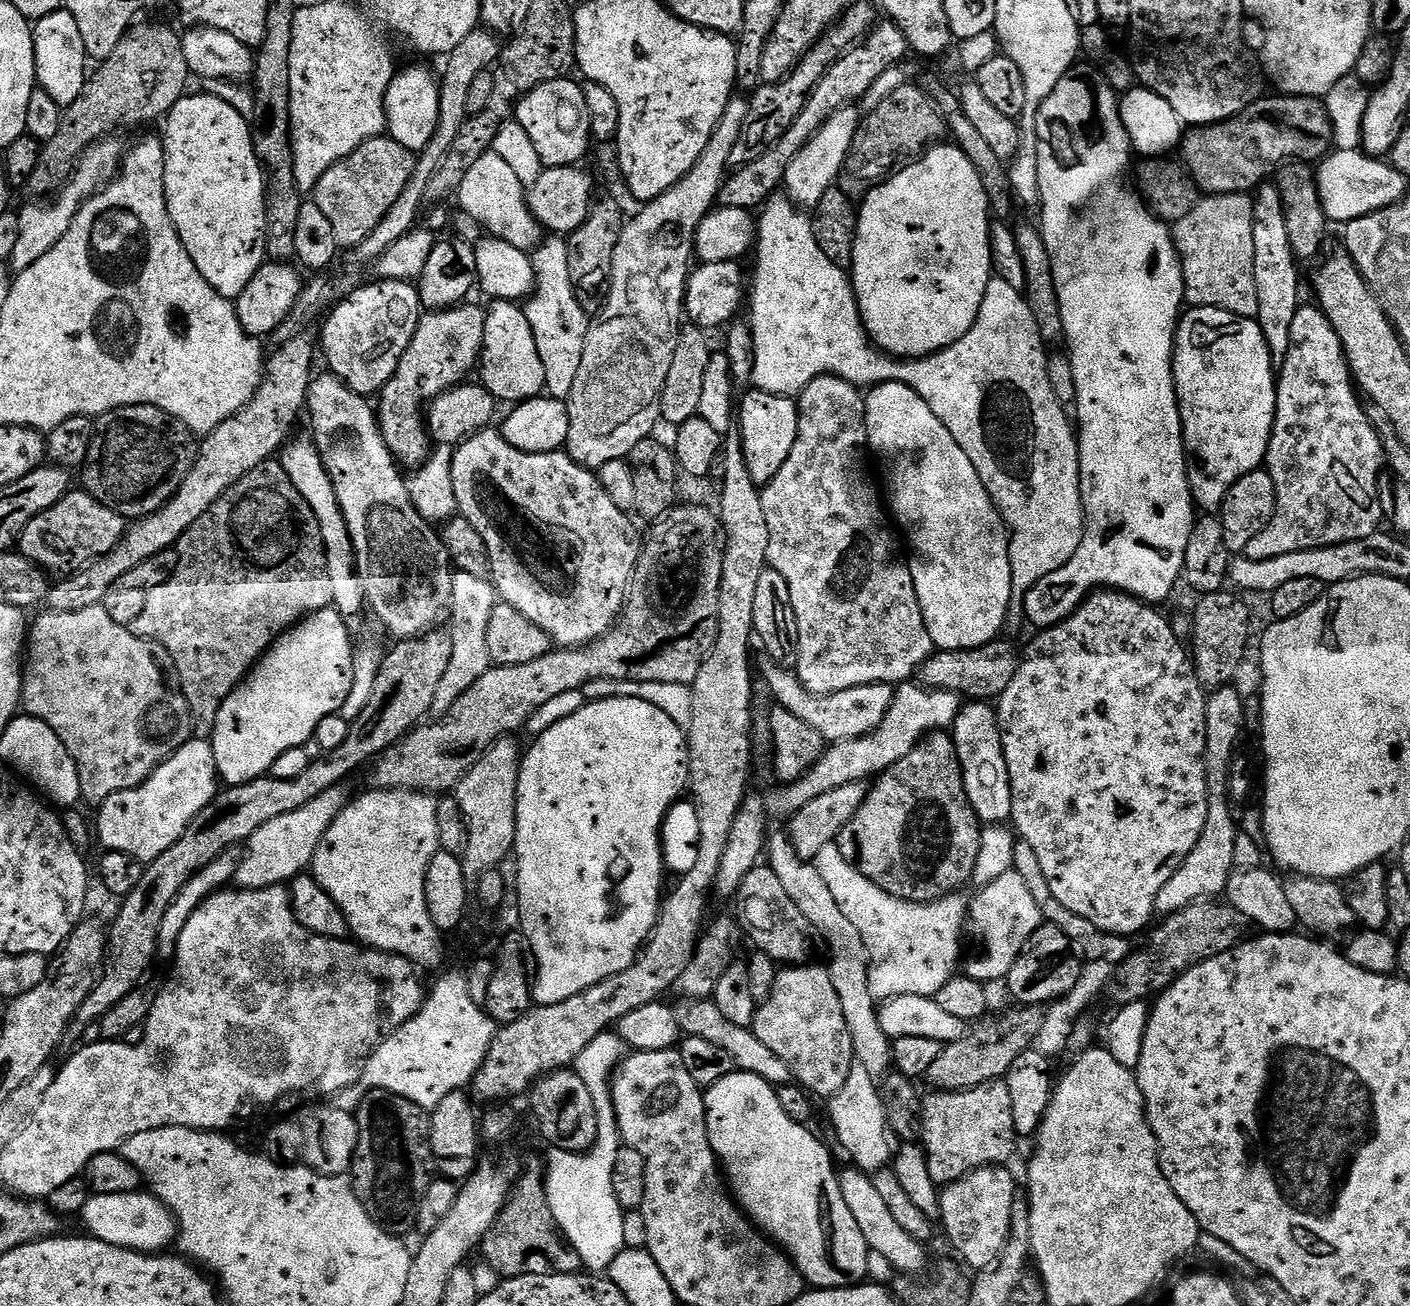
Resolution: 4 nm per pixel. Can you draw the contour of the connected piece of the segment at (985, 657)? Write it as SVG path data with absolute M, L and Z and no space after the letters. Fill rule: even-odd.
M997 638L988 644L966 650L950 650L949 652L936 650L921 666L918 680L925 688L953 692L972 702L992 702L1004 693L1006 686L1010 686L1021 659L1021 649L1007 644L1004 638Z

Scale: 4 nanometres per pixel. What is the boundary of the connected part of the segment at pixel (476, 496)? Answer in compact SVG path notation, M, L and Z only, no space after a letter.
M489 426L482 432L475 432L459 445L452 453L452 477L454 478L454 494L459 515L464 516L474 530L481 535L484 545L488 548L488 566L490 579L496 586L496 595L503 603L514 606L518 614L526 614L534 626L542 626L550 637L553 645L561 648L579 648L582 644L589 644L606 635L612 625L620 618L624 610L624 602L628 599L628 589L632 583L632 575L636 572L636 564L640 561L642 547L642 532L636 529L636 524L629 513L618 510L614 506L614 498L606 494L600 484L599 475L591 468L583 468L574 462L567 454L545 454L531 456L528 452L518 450L506 442L503 431Z

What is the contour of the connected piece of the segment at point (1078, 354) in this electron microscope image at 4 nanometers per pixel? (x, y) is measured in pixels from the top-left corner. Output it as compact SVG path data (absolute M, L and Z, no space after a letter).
M1087 66L1088 68L1073 67L1072 71L1066 73L1058 82L1058 86L1054 86L1054 90L1050 94L1050 98L1046 98L1046 102L1042 102L1042 106L1036 109L1036 141L1038 142L1038 186L1040 187L1039 211L1044 211L1044 217L1038 221L1039 227L1044 233L1044 241L1046 242L1046 250L1050 250L1050 262L1054 266L1054 286L1058 290L1058 302L1062 306L1062 322L1064 323L1064 338L1066 341L1066 355L1072 362L1074 370L1074 386L1078 390L1078 414L1074 417L1075 423L1078 425L1078 439L1080 441L1080 493L1082 494L1082 506L1084 507L1084 537L1082 538L1082 546L1078 546L1078 554L1074 554L1074 558L1070 558L1070 562L1066 562L1066 566L1062 566L1058 570L1054 570L1054 574L1046 574L1046 578L1042 578L1042 582L1038 582L1038 586L1034 586L1034 590L1030 590L1024 595L1024 618L1029 625L1033 624L1033 629L1043 630L1052 628L1056 624L1062 623L1067 616L1072 615L1093 592L1097 590L1115 590L1124 592L1127 596L1135 596L1137 600L1143 600L1144 603L1153 606L1163 605L1163 600L1171 594L1176 588L1176 583L1181 583L1184 575L1184 559L1186 558L1186 546L1190 542L1190 534L1193 526L1196 525L1198 519L1198 509L1192 503L1192 491L1188 485L1188 466L1189 461L1186 459L1184 451L1184 427L1180 421L1180 407L1176 401L1176 383L1174 382L1174 374L1172 373L1172 353L1176 350L1176 328L1180 325L1182 309L1185 307L1184 298L1184 271L1180 265L1180 256L1176 253L1176 244L1172 241L1172 229L1165 221L1161 220L1147 203L1135 191L1132 192L1123 184L1120 179L1128 172L1128 163L1134 157L1134 149L1130 138L1126 134L1126 126L1122 126L1122 118L1120 117L1120 101L1118 94L1110 86L1110 82L1106 82L1106 78L1100 73L1100 69L1095 66Z

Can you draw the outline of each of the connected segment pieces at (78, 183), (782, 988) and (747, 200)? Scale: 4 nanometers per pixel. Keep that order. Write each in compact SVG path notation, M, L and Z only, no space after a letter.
M116 138L99 140L98 143L91 144L76 161L76 171L53 195L56 197L49 204L28 204L24 209L19 209L18 243L14 246L10 261L11 271L16 274L25 272L27 268L34 266L34 262L38 262L38 258L42 258L42 254L50 254L50 250L58 246L62 234L70 230L70 222L74 222L78 210L119 173L121 163L122 148L120 152L120 144Z
M809 962L799 966L784 966L777 971L776 981L774 982L774 990L770 994L770 998L766 998L756 1009L756 1016L752 1019L751 1032L755 1034L759 1042L769 1050L774 1050L778 1057L782 1058L789 1066L794 1077L795 1083L800 1087L808 1089L813 1097L831 1098L838 1094L838 1090L842 1090L842 1086L846 1086L846 1078L850 1078L850 1070L854 1067L854 1057L852 1055L852 1043L850 1042L850 1030L846 1030L846 1018L842 1018L842 1002L838 1002L838 993L834 991L834 982L830 982L830 974L827 967L816 965L816 962Z
M881 19L864 41L853 46L843 56L839 56L828 67L826 74L808 95L808 100L802 106L802 114L794 118L786 134L782 134L782 138L778 138L778 142L774 142L774 146L770 146L770 150L766 150L766 154L758 158L758 162L750 162L725 175L724 185L720 187L718 197L719 207L756 210L769 198L777 195L781 191L790 162L798 158L802 146L806 146L806 142L814 138L814 134L824 125L825 121L829 120L838 110L863 101L866 90L874 86L876 79L886 74L886 70L897 67L903 61L900 59L906 54L909 55L909 52L910 49L902 30L898 30L898 26L891 20Z

